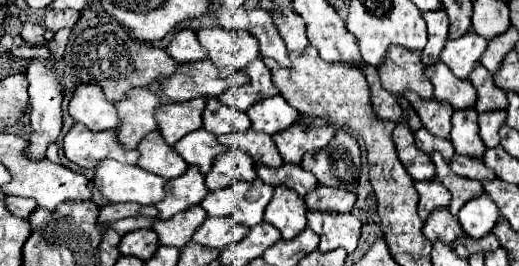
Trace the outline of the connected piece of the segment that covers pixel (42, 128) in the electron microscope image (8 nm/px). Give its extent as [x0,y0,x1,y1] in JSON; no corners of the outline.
[27,60,61,158]

